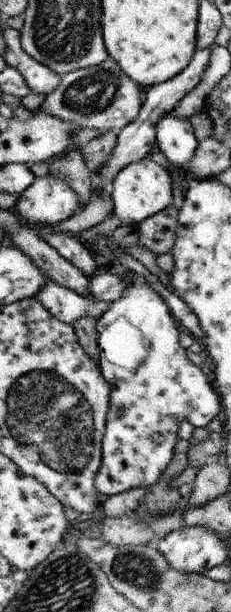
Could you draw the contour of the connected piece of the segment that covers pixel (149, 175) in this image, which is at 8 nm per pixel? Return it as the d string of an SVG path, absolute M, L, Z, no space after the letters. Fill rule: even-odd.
M147 157L141 161L130 163L114 177L110 185L110 197L114 203L112 211L122 221L122 226L141 224L148 217L155 216L156 213L160 213L173 205L175 188L172 186L171 176L171 172Z

